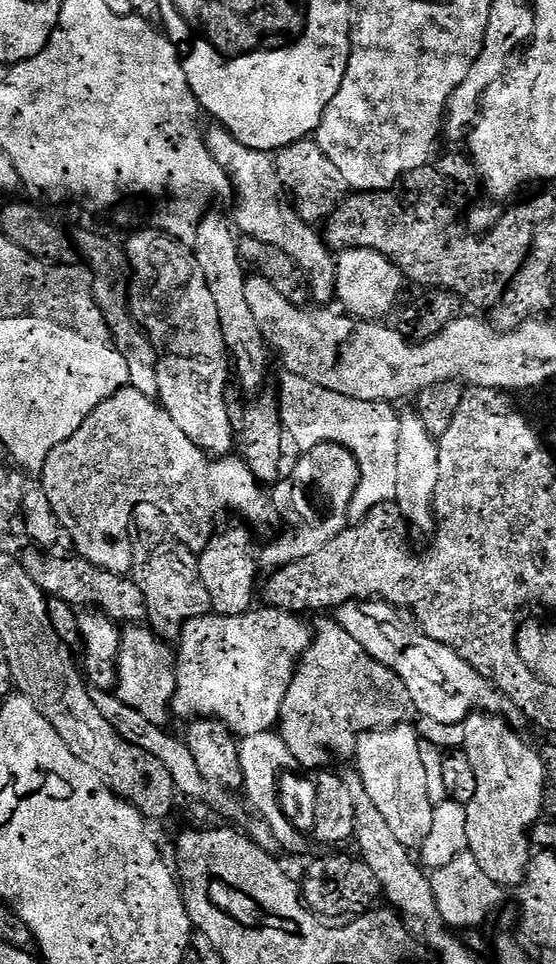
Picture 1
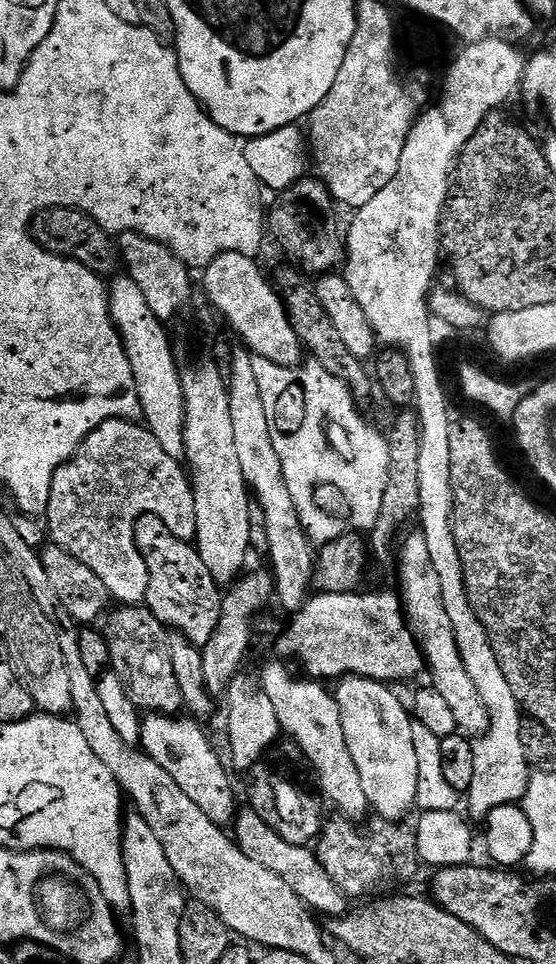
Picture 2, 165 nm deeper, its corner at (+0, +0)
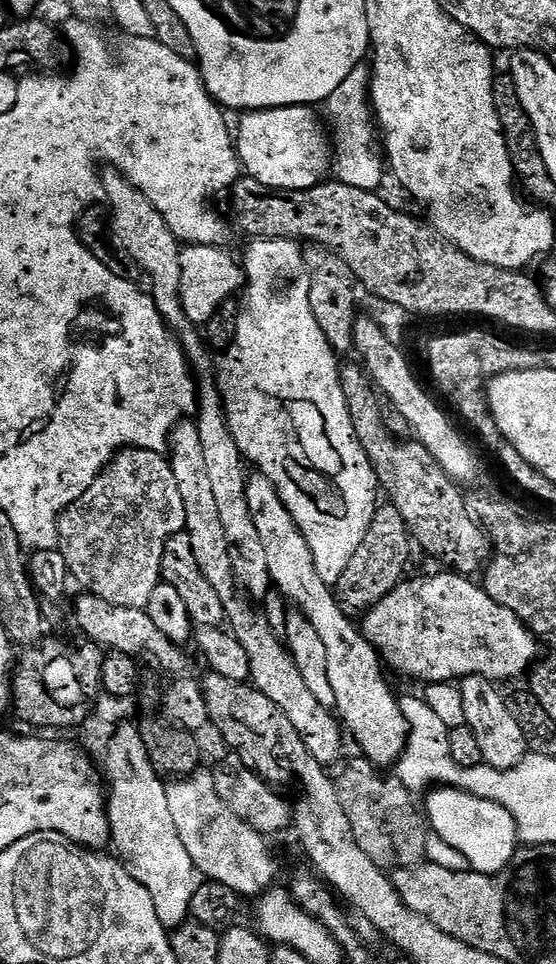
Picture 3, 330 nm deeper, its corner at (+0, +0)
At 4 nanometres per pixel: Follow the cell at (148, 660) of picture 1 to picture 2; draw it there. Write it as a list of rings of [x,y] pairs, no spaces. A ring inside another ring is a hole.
[[[147,713],[140,723],[141,751],[154,758],[211,821],[220,827],[231,825],[237,808],[229,771],[222,766],[203,725],[193,717],[182,717]]]

